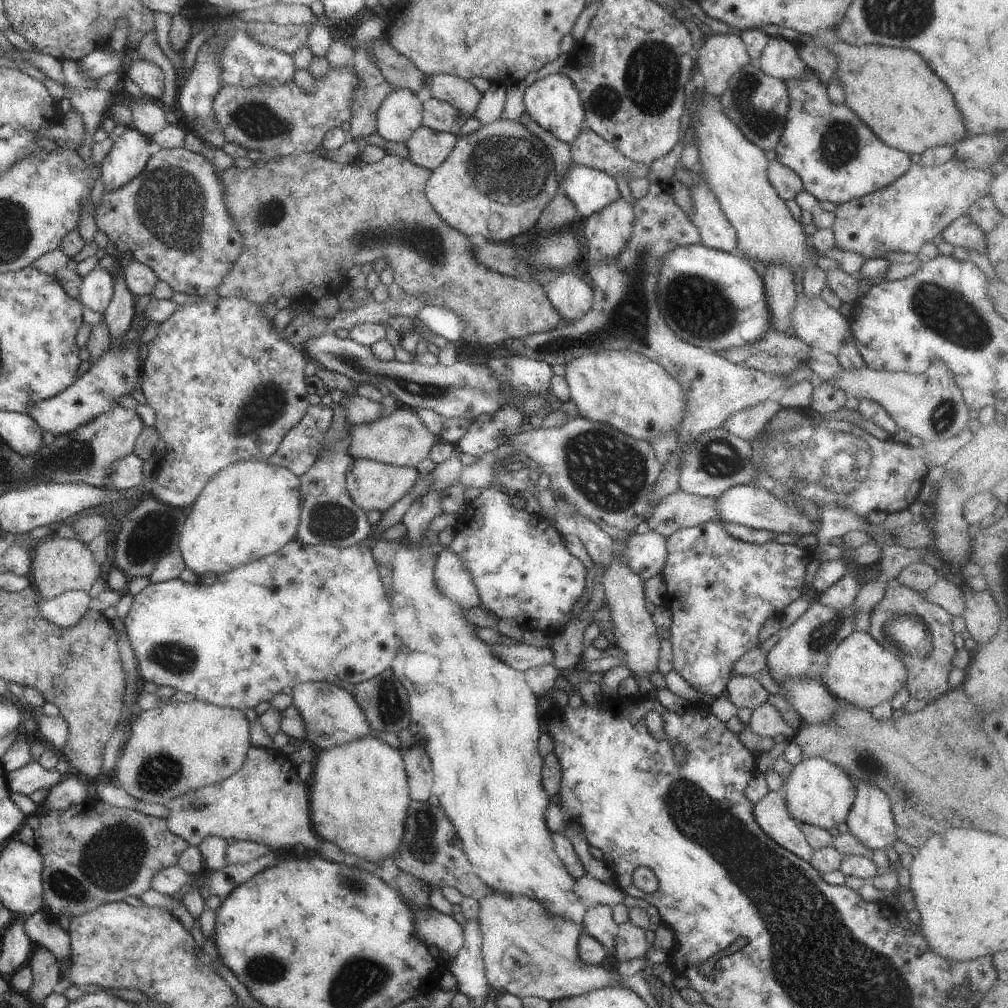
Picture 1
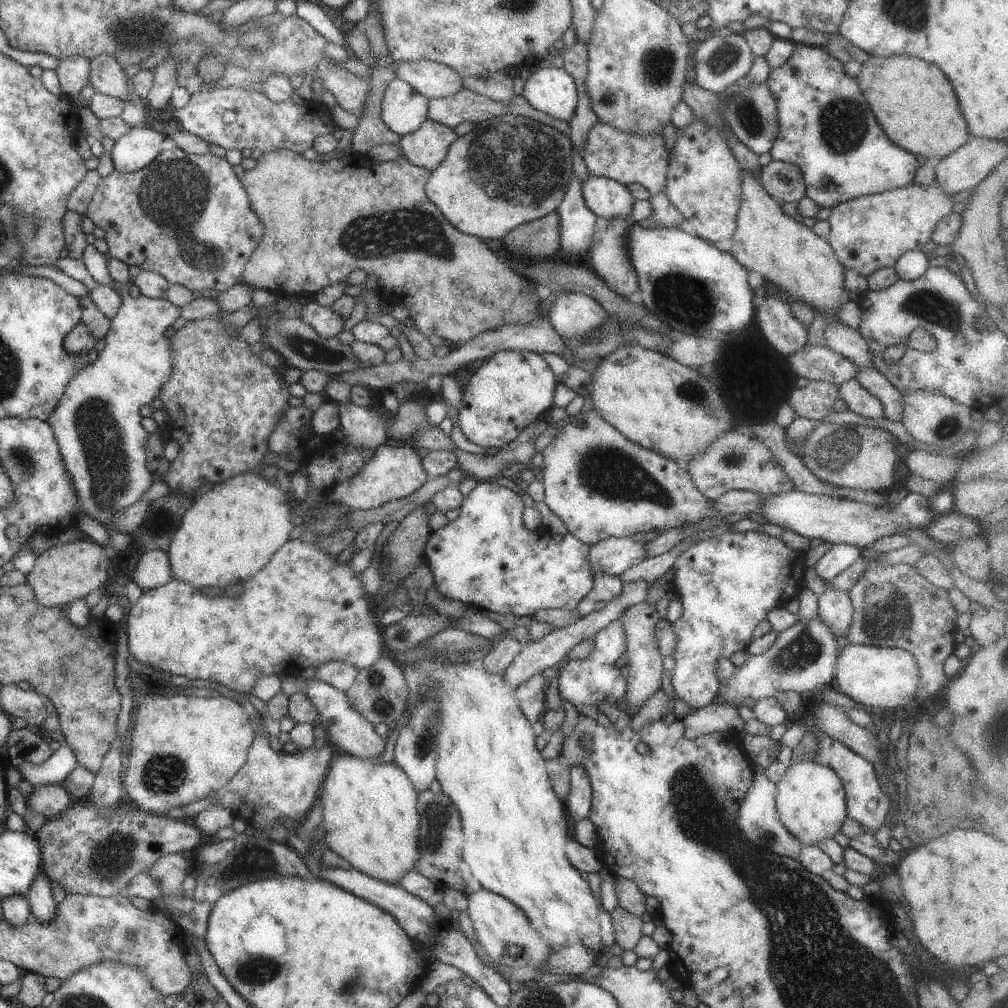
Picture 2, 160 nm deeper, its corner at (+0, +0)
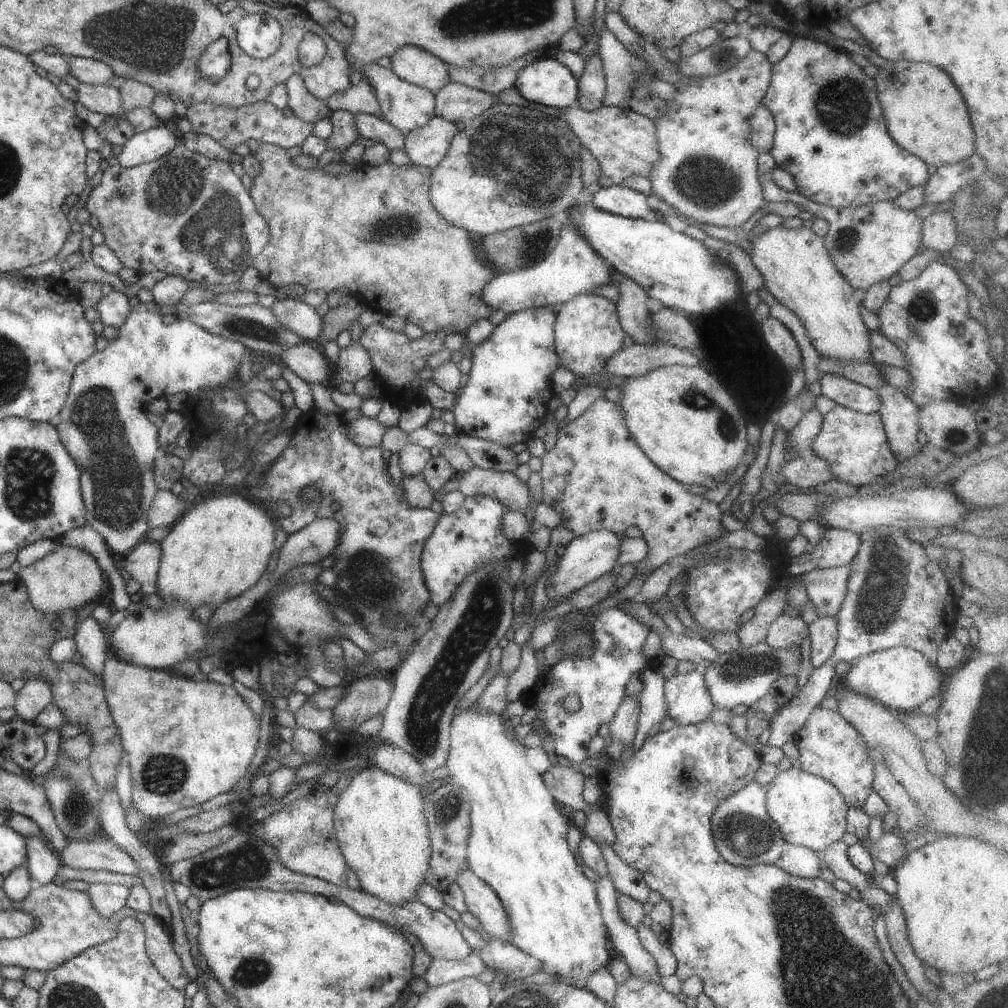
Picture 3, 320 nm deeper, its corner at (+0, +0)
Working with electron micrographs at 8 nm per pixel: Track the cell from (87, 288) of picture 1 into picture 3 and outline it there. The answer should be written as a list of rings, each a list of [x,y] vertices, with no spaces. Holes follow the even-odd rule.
[[[107,289],[94,308],[103,327],[119,328],[127,318],[131,304],[131,299],[123,293]]]

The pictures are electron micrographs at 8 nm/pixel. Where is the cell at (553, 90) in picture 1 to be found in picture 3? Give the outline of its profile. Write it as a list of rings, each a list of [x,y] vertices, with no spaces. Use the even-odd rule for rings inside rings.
[[[549,56],[527,63],[516,74],[514,87],[531,106],[549,111],[575,104],[577,81],[566,67]]]

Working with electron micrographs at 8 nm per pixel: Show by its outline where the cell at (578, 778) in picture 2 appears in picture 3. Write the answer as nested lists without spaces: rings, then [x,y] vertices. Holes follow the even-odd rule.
[[[616,607],[606,608],[606,609],[600,610],[598,613],[591,613],[590,615],[586,615],[585,613],[582,613],[581,611],[572,611],[571,613],[568,613],[567,615],[565,615],[562,618],[562,622],[559,624],[558,630],[556,631],[556,636],[555,636],[554,641],[558,641],[559,643],[563,643],[571,634],[577,633],[578,631],[588,631],[588,635],[589,635],[589,638],[590,638],[590,646],[592,647],[592,649],[590,650],[590,655],[568,655],[567,657],[561,658],[561,660],[559,660],[558,662],[555,662],[555,664],[553,664],[553,666],[551,666],[549,669],[547,669],[546,672],[543,671],[543,672],[540,672],[538,674],[537,680],[534,683],[534,687],[530,691],[529,695],[527,696],[528,703],[530,705],[532,705],[533,708],[535,709],[535,711],[538,713],[538,718],[534,721],[534,724],[533,724],[533,730],[537,729],[540,732],[541,739],[542,739],[542,736],[543,736],[542,734],[544,734],[544,736],[547,737],[551,741],[551,744],[553,745],[553,750],[558,755],[560,755],[563,758],[567,759],[570,763],[582,762],[585,759],[585,757],[587,757],[586,756],[587,743],[591,740],[591,738],[593,738],[595,735],[597,735],[597,730],[599,730],[599,726],[601,726],[601,724],[605,724],[605,723],[609,722],[611,720],[611,718],[613,718],[613,715],[615,714],[615,711],[618,709],[619,704],[621,704],[621,701],[623,700],[623,697],[625,697],[625,684],[627,684],[627,681],[629,680],[629,676],[631,676],[631,674],[633,674],[633,673],[639,672],[643,668],[643,666],[650,663],[646,660],[643,653],[641,653],[643,643],[645,642],[645,638],[647,638],[647,636],[649,636],[648,628],[644,624],[642,624],[639,621],[637,621],[636,619],[634,619],[631,615],[624,613],[623,611],[619,610]],[[574,694],[579,699],[579,710],[575,710],[575,712],[565,712],[565,710],[561,706],[562,699],[564,697],[566,697],[567,695],[574,695]]]

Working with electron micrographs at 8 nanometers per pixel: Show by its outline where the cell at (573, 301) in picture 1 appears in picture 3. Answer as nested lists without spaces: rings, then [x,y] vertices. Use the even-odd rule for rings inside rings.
[[[585,293],[572,296],[569,300],[555,307],[555,311],[556,315],[552,324],[552,331],[554,351],[556,352],[556,357],[560,360],[559,366],[570,370],[576,377],[603,372],[602,368],[606,359],[624,346],[622,343],[624,332],[618,321],[614,301],[607,300],[593,293]]]

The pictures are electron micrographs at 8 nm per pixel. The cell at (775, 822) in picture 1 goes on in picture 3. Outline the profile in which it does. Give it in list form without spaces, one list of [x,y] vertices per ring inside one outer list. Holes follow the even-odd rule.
[[[751,780],[714,806],[710,814],[711,838],[725,862],[745,866],[773,865],[787,848],[777,825],[767,816],[765,801],[766,785]]]

